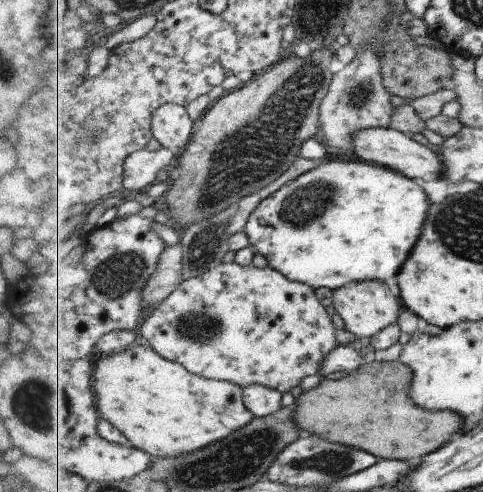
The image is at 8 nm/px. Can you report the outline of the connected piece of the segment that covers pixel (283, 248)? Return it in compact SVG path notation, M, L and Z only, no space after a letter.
M331 159L331 161L324 161L324 164L321 164L318 168L305 172L299 178L291 180L281 190L277 190L269 198L265 198L251 214L245 232L249 236L250 245L255 252L267 258L268 266L283 272L288 278L294 279L296 282L306 283L315 289L325 287L334 292L355 282L369 282L371 280L379 280L379 282L385 282L388 285L397 287L399 274L405 268L406 262L410 260L411 254L415 252L415 246L419 244L417 240L419 240L419 236L423 236L421 230L423 228L426 229L427 218L430 217L430 214L431 203L429 204L429 200L427 200L425 190L419 184L415 184L411 178L407 178L405 174L399 172L399 170L394 170L387 166L379 166L379 164L371 162Z

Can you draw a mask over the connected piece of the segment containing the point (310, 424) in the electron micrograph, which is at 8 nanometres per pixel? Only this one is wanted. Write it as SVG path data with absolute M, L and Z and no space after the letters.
M400 360L370 361L340 380L323 380L319 388L303 391L295 401L295 424L323 440L355 446L382 459L399 459L417 464L423 456L449 443L463 420L449 410L427 410L416 406L411 391L415 372Z

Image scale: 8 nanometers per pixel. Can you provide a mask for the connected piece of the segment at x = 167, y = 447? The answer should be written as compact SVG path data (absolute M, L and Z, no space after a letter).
M132 345L126 352L96 357L95 395L100 417L117 426L134 448L157 459L195 454L197 450L213 446L215 442L223 442L231 434L238 433L240 428L249 426L255 418L247 407L243 388L233 382L191 373L181 364L163 358L150 345Z

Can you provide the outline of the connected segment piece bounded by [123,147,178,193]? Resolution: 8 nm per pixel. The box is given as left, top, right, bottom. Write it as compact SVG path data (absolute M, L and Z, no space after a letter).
M161 147L158 152L141 150L131 154L123 170L124 189L132 193L141 192L145 186L153 185L157 180L157 172L167 168L169 164L177 163L178 159L173 150Z

